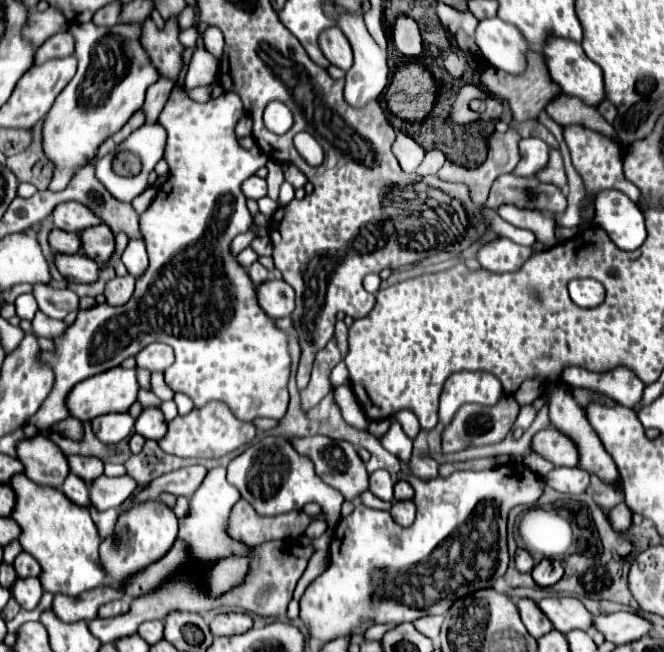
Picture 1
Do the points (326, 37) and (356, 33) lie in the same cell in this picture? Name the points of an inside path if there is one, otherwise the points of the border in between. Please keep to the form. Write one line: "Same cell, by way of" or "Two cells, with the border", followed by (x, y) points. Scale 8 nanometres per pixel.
Two cells, with the border (339, 26), (353, 49), (354, 64), (347, 73)

